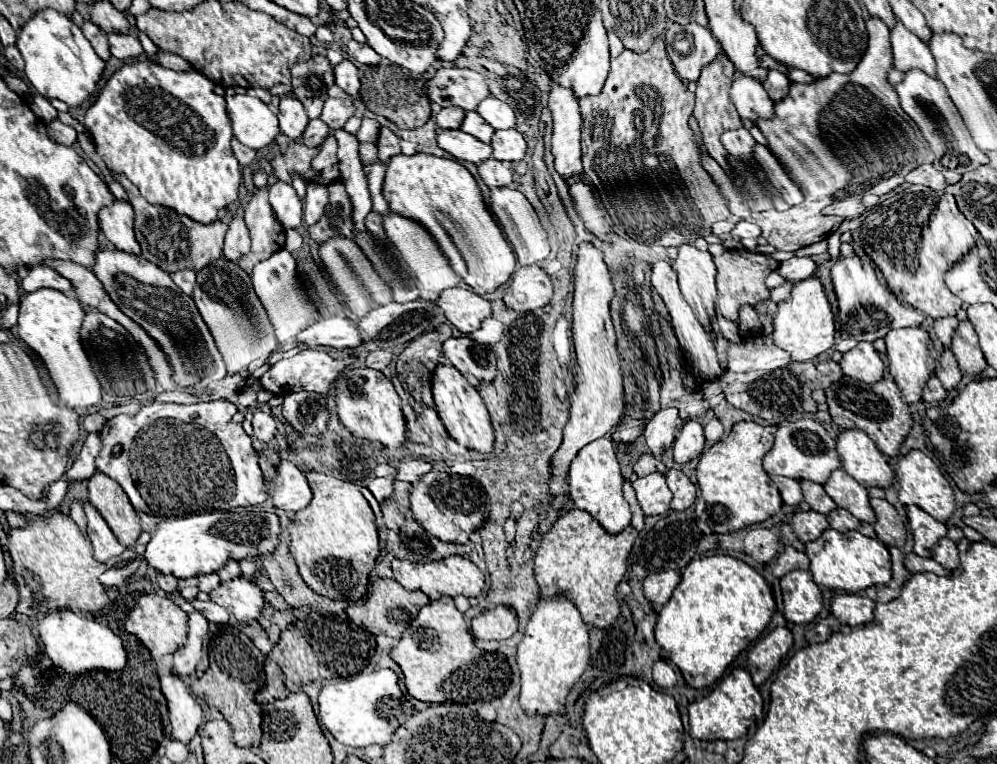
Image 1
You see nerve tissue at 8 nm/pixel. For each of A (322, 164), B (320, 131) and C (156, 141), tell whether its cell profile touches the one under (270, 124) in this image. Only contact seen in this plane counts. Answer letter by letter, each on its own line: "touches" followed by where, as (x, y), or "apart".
A: apart
B: apart
C: touches (229, 118)

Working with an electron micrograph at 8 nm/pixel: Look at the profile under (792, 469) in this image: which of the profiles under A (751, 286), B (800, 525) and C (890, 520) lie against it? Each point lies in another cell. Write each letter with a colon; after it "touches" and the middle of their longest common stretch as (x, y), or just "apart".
A: apart
B: apart
C: apart

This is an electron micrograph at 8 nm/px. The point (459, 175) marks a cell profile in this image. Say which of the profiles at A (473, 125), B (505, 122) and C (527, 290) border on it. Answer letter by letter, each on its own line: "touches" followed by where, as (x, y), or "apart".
A: apart
B: apart
C: touches (510, 277)

